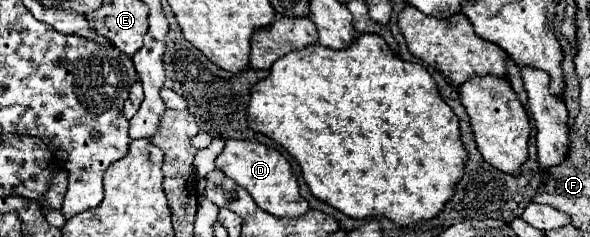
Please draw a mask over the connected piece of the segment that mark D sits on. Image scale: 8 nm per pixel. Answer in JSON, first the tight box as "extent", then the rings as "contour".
{"extent":[216,140,308,218],"contour":[[[228,140],[222,154],[216,158],[216,168],[240,184],[244,190],[248,190],[254,202],[276,218],[298,218],[308,212],[308,202],[300,194],[288,160],[274,148],[268,148],[260,142]]]}

